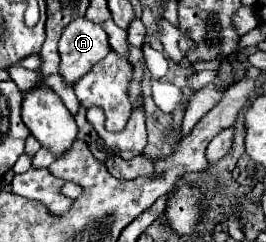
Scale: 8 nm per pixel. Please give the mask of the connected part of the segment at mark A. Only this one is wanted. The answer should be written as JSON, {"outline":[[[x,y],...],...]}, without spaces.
{"outline":[[[85,17],[73,19],[59,39],[59,73],[69,83],[77,83],[91,65],[99,63],[111,51],[105,29]]]}

